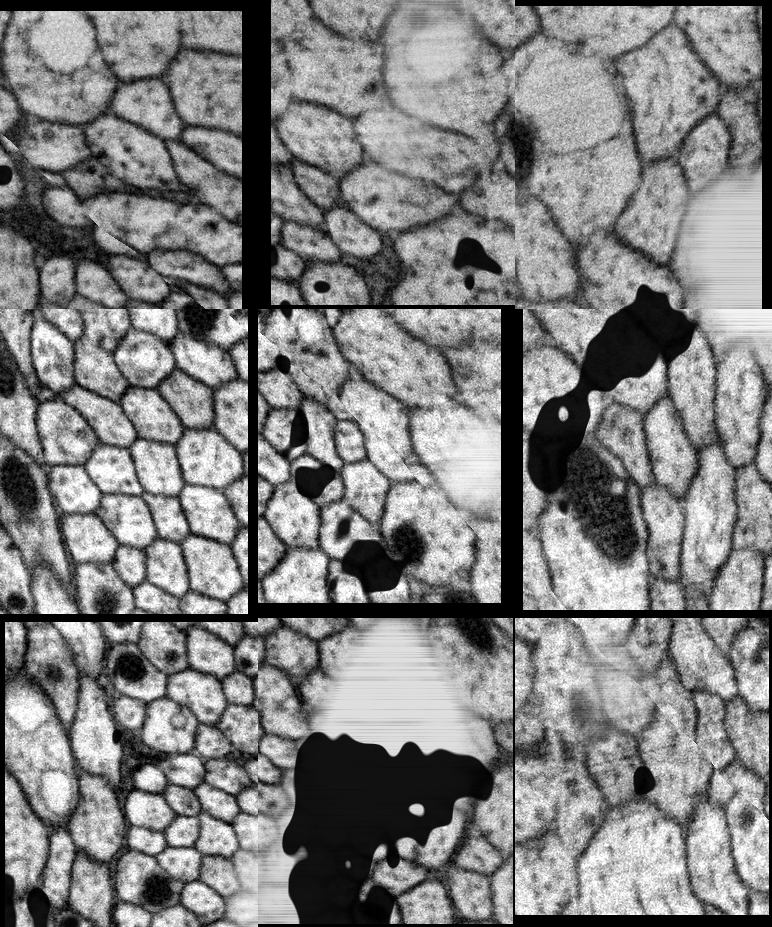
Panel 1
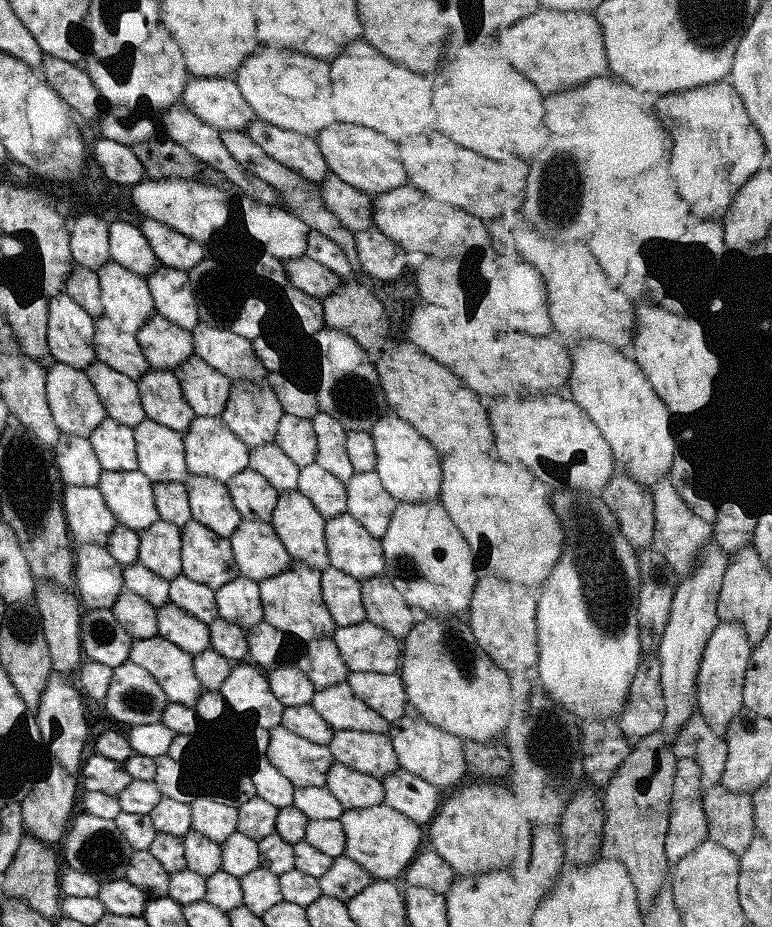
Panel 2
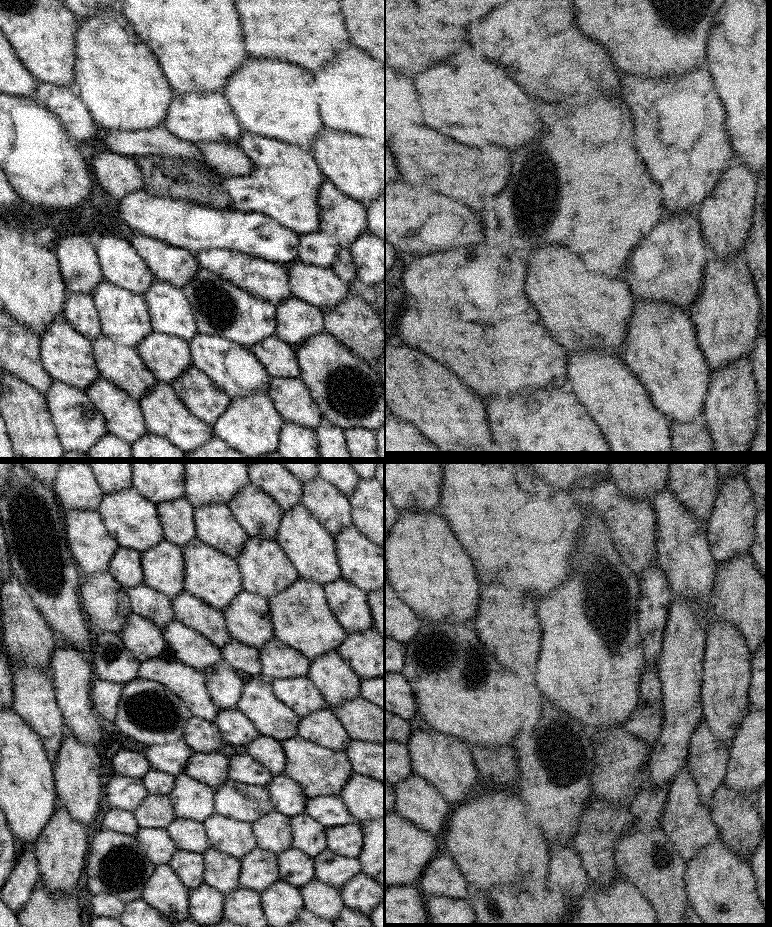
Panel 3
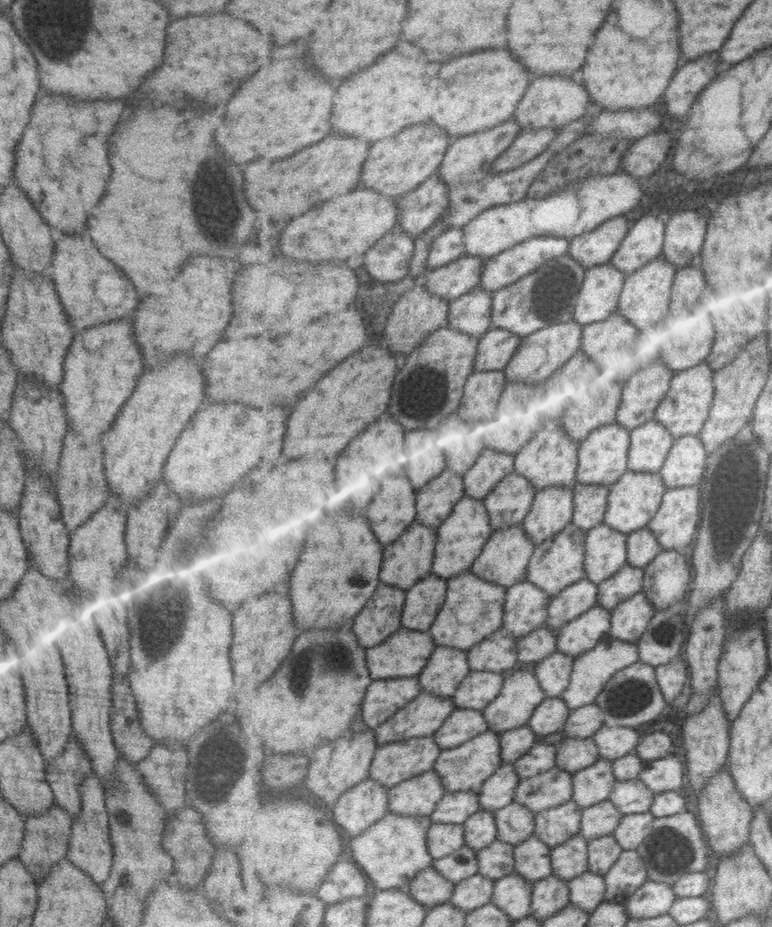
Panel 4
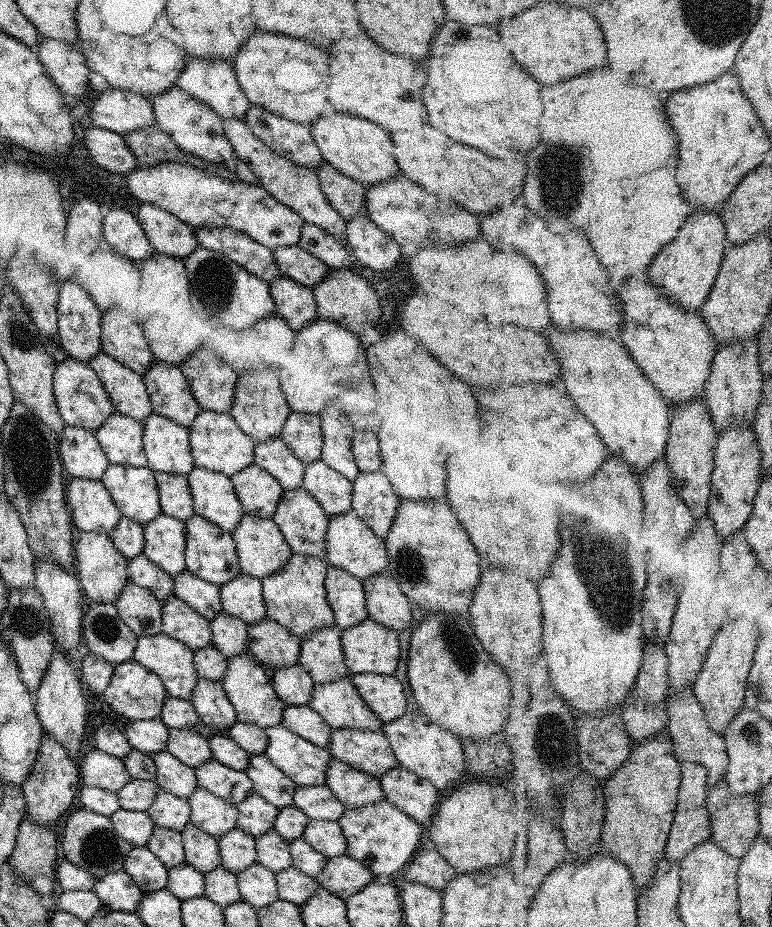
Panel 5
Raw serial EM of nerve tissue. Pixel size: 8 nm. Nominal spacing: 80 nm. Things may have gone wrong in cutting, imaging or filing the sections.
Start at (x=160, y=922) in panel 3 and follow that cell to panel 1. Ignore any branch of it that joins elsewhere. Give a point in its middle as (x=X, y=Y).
(x=177, y=925)

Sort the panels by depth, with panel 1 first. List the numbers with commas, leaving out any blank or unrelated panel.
1, 5, 2, 4, 3

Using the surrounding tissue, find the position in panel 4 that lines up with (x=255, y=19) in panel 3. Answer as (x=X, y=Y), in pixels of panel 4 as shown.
(x=488, y=14)

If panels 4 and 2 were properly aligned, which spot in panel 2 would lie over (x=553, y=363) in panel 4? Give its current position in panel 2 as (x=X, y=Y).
(x=224, y=370)

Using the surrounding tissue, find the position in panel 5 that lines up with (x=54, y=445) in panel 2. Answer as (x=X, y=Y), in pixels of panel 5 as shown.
(x=61, y=442)

